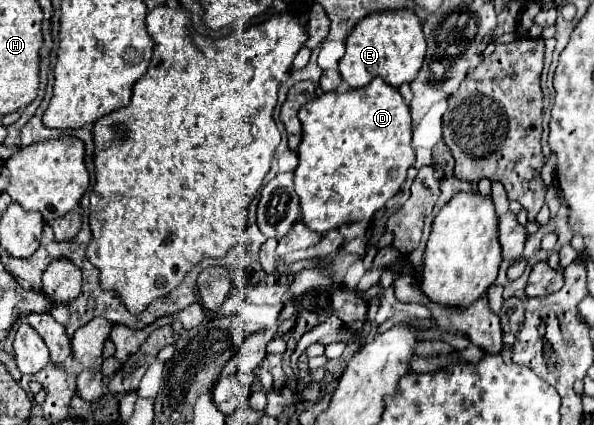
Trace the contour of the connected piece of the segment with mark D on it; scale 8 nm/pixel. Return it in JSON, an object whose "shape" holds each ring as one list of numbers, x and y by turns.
{"shape":[[372,79,362,89,350,89,346,93,322,93,314,101,306,103,298,115,302,121,302,143,298,147,294,187,300,197,302,221,320,235,350,221,368,223,374,213,400,191,406,171,414,165,414,149,410,145,412,119,402,95,382,79]]}

